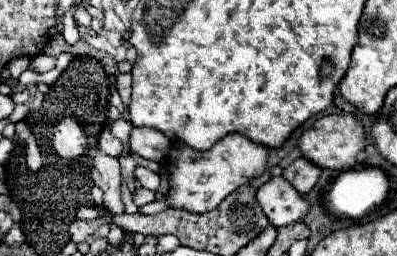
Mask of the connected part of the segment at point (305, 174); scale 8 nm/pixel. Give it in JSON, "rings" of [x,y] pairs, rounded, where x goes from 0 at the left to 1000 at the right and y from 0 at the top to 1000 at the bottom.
{"rings":[[[748,617],[738,641],[728,641],[713,664],[713,695],[753,750],[753,758],[773,758],[804,703],[809,656],[798,656],[793,641],[773,633],[768,617]]]}

